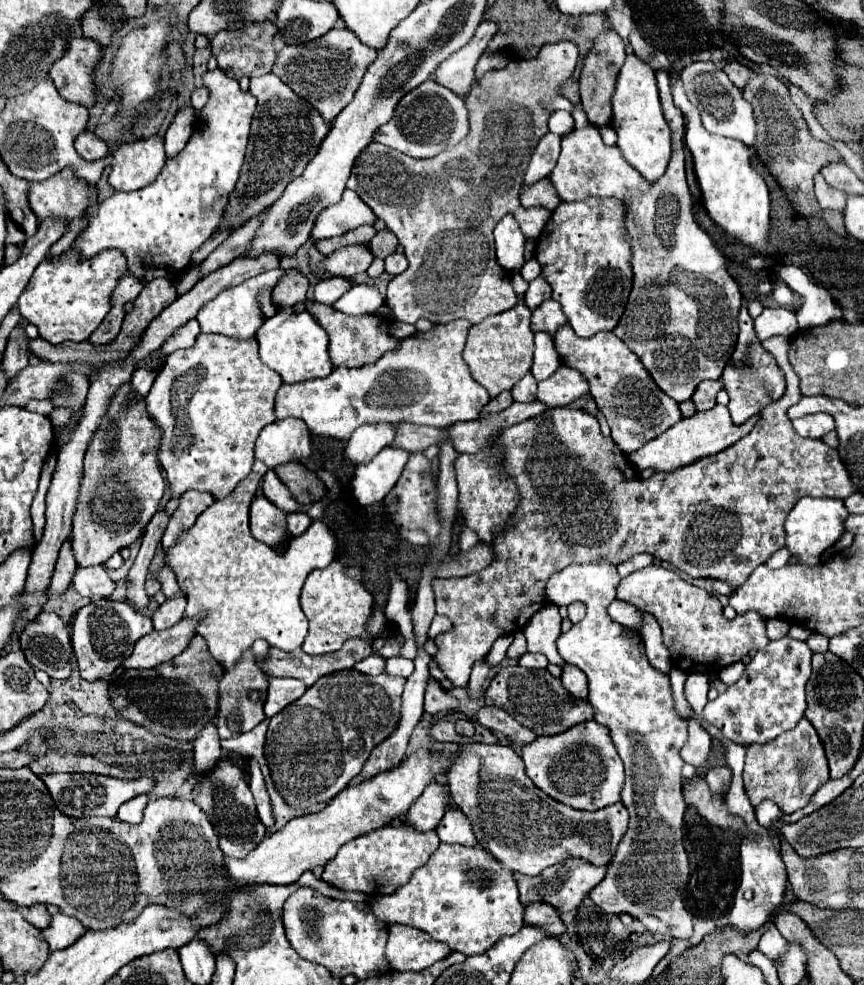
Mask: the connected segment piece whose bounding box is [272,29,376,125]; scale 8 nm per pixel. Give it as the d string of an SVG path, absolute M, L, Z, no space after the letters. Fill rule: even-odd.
M332 29L320 39L310 41L308 45L288 45L278 53L278 59L272 67L272 73L278 75L296 95L310 101L314 109L330 125L334 117L342 111L342 105L350 103L354 91L358 89L368 65L376 59L376 51L368 45L362 45L350 29Z

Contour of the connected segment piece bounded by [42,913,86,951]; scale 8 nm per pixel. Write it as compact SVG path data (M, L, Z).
M58 913L56 917L52 917L52 923L48 929L42 929L44 939L50 943L52 951L58 949L66 949L68 945L72 945L78 937L82 937L86 929L72 917L64 917L62 913Z

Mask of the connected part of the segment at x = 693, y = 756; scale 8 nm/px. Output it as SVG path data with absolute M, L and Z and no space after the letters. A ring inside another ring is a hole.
M688 721L688 741L682 747L682 759L690 765L704 767L708 753L710 753L710 745L712 745L712 737L702 729L702 725L698 721Z

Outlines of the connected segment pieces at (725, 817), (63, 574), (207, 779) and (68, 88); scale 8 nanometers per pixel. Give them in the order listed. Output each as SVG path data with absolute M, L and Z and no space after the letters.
M692 779L684 785L684 801L686 805L694 805L702 817L706 817L712 825L722 829L734 829L742 835L742 821L738 817L730 817L726 809L726 801L720 795L714 795L708 789L708 783L704 779Z
M66 539L62 543L62 549L60 549L60 557L58 557L58 563L56 563L56 569L54 569L54 577L52 577L52 585L50 585L48 595L54 597L54 595L64 593L68 589L68 585L72 583L74 571L76 571L74 551L72 551L72 545L70 545L70 539Z
M222 761L218 765L218 769L214 769L212 773L206 773L202 777L202 781L194 783L194 787L198 793L196 803L202 809L206 809L206 813L220 837L220 849L224 851L224 855L242 859L266 837L266 827L256 813L256 805L254 805L250 787L242 779L242 771L234 763Z
M86 37L70 41L66 55L52 65L50 77L58 93L74 103L92 107L98 101L94 71L102 61L102 47Z

